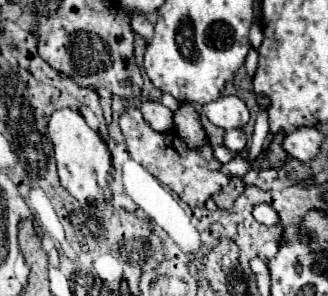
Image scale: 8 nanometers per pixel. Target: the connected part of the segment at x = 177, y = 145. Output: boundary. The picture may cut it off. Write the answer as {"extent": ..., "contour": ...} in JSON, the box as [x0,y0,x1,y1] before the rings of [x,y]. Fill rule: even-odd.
{"extent":[120,108,230,206],"contour":[[[128,108],[124,110],[124,114],[120,116],[120,128],[122,134],[126,138],[128,144],[128,152],[130,156],[142,164],[148,172],[152,172],[162,184],[166,184],[170,190],[174,190],[188,206],[204,206],[204,202],[216,194],[222,186],[226,186],[230,182],[230,178],[226,178],[220,172],[220,162],[214,160],[212,156],[212,146],[206,144],[198,150],[190,150],[184,140],[180,140],[176,134],[160,134],[154,132],[142,118],[138,108]]]}

